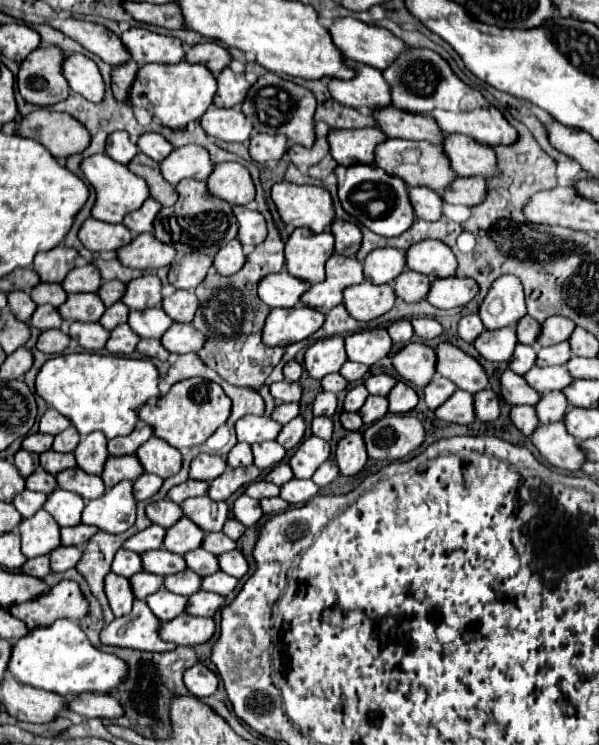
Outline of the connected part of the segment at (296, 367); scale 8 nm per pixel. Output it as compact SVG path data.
M292 359L290 363L284 365L284 377L286 377L288 381L298 381L300 375L302 375L302 365L300 365L298 361Z

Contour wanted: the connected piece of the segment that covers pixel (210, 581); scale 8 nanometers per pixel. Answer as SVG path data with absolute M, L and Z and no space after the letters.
M218 571L214 575L208 575L202 581L202 589L204 591L212 591L212 593L218 593L218 595L224 595L224 597L230 595L236 585L238 585L238 579L226 575L224 571Z

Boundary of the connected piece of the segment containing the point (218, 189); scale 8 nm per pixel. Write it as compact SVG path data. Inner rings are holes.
M220 163L214 167L214 173L208 179L210 193L222 197L230 205L248 205L254 195L254 183L250 173L240 163Z

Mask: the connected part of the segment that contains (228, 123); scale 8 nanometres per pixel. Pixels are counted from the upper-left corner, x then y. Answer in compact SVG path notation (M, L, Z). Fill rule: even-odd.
M212 105L200 123L210 137L220 141L248 143L252 139L252 123L240 109L220 109Z

